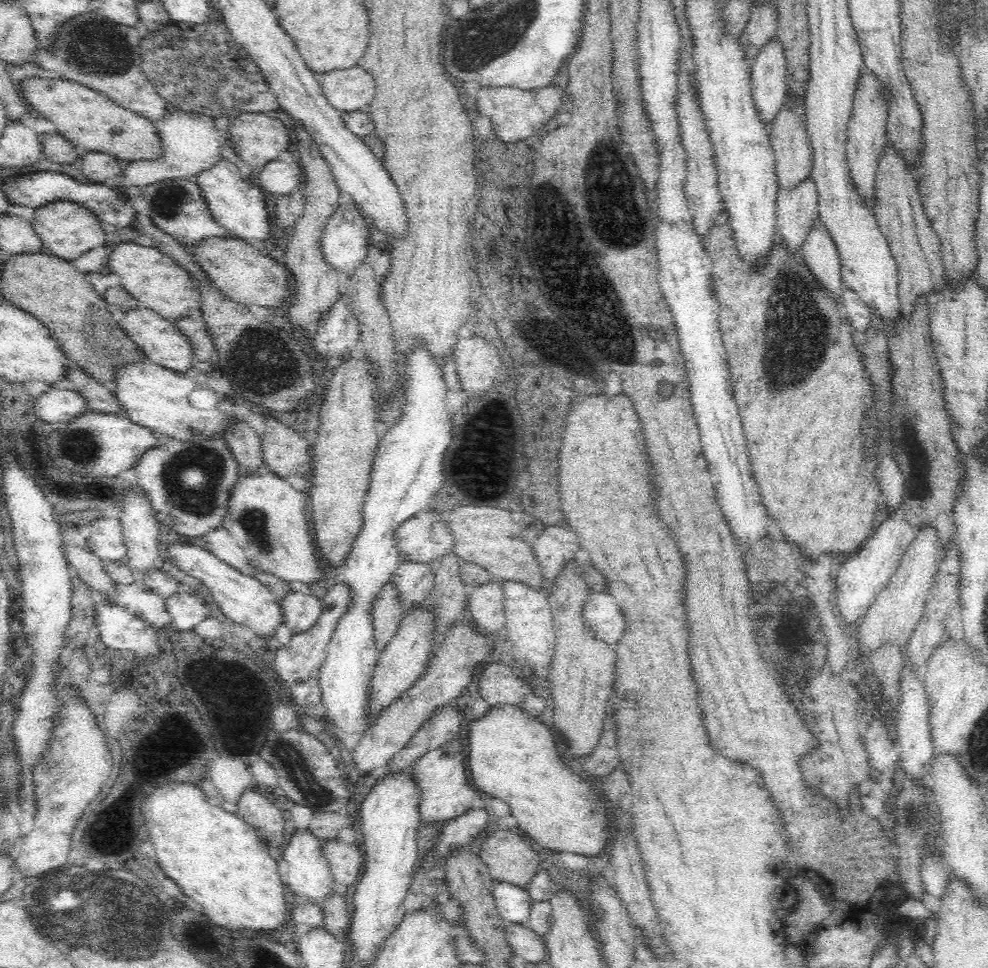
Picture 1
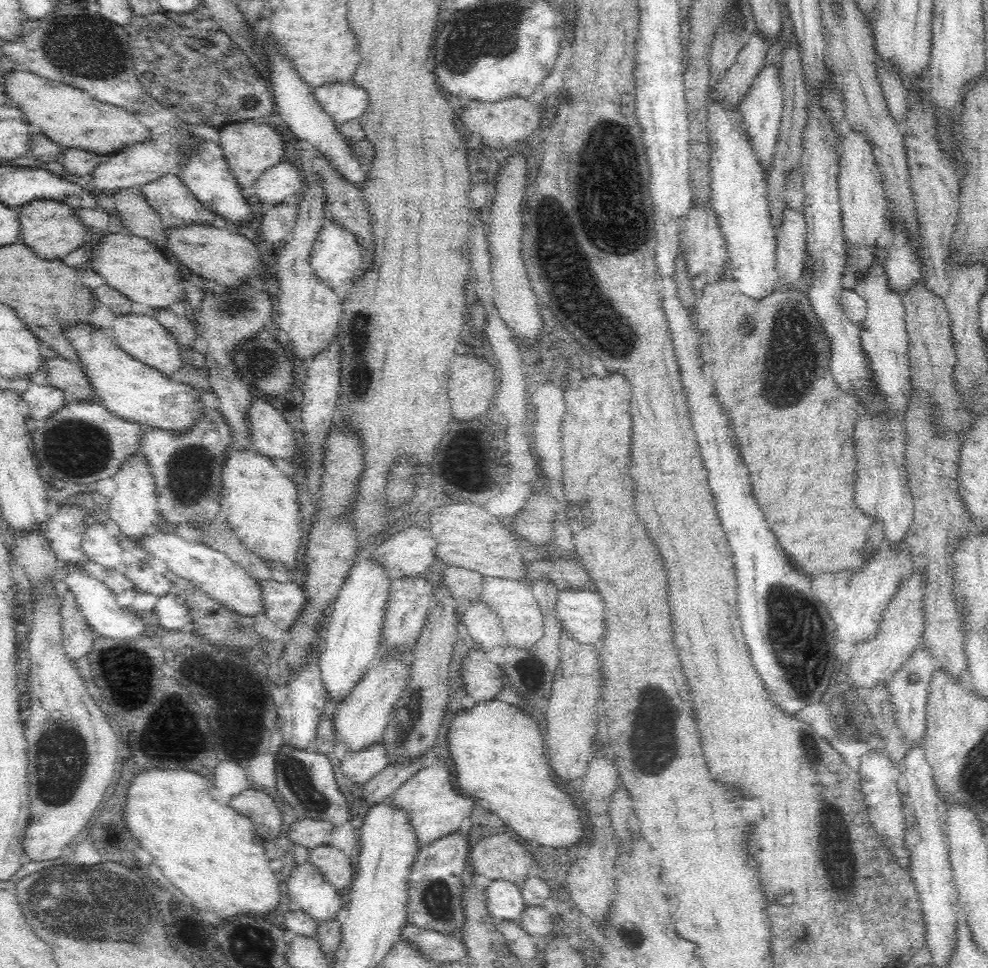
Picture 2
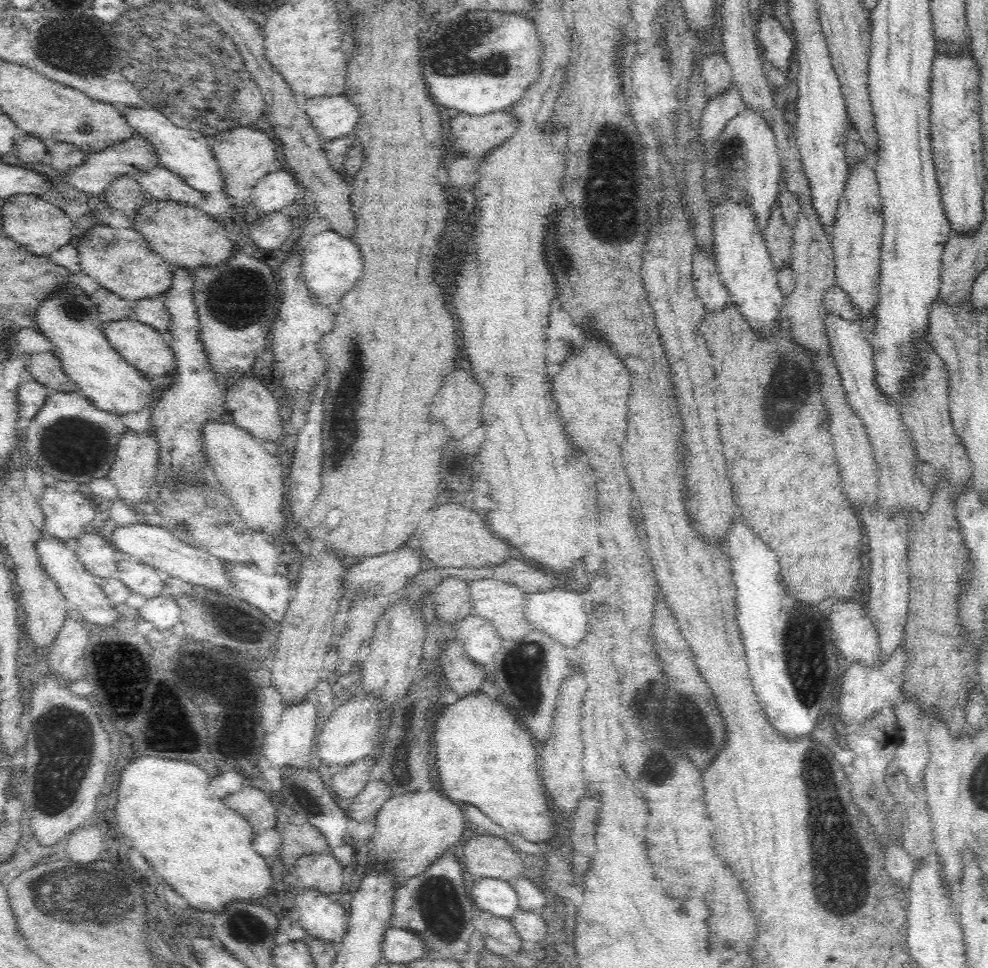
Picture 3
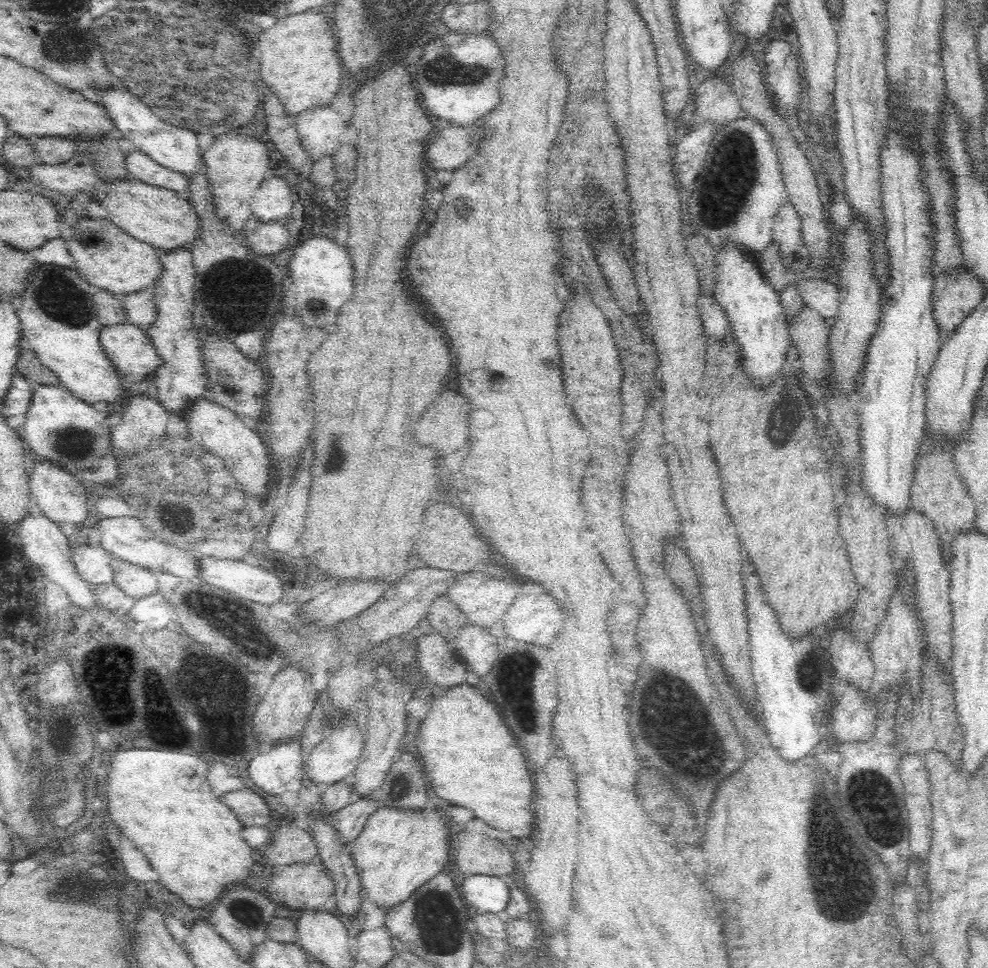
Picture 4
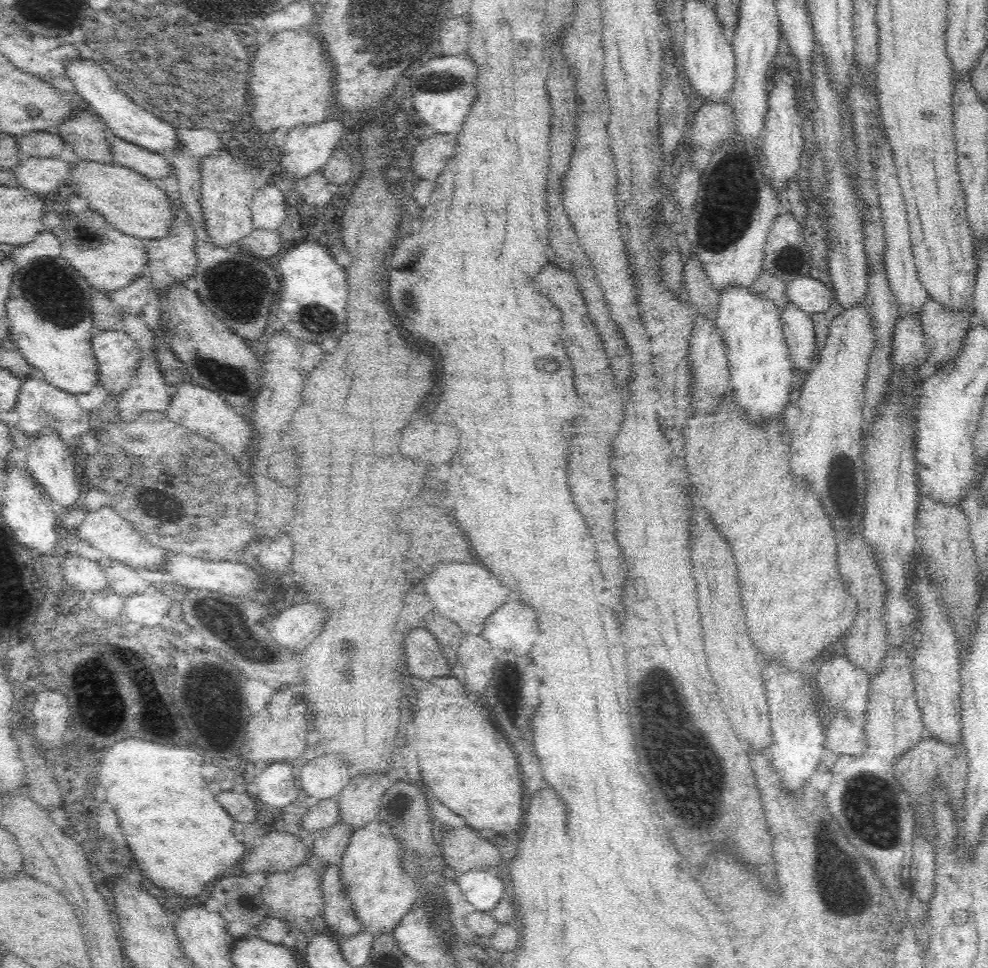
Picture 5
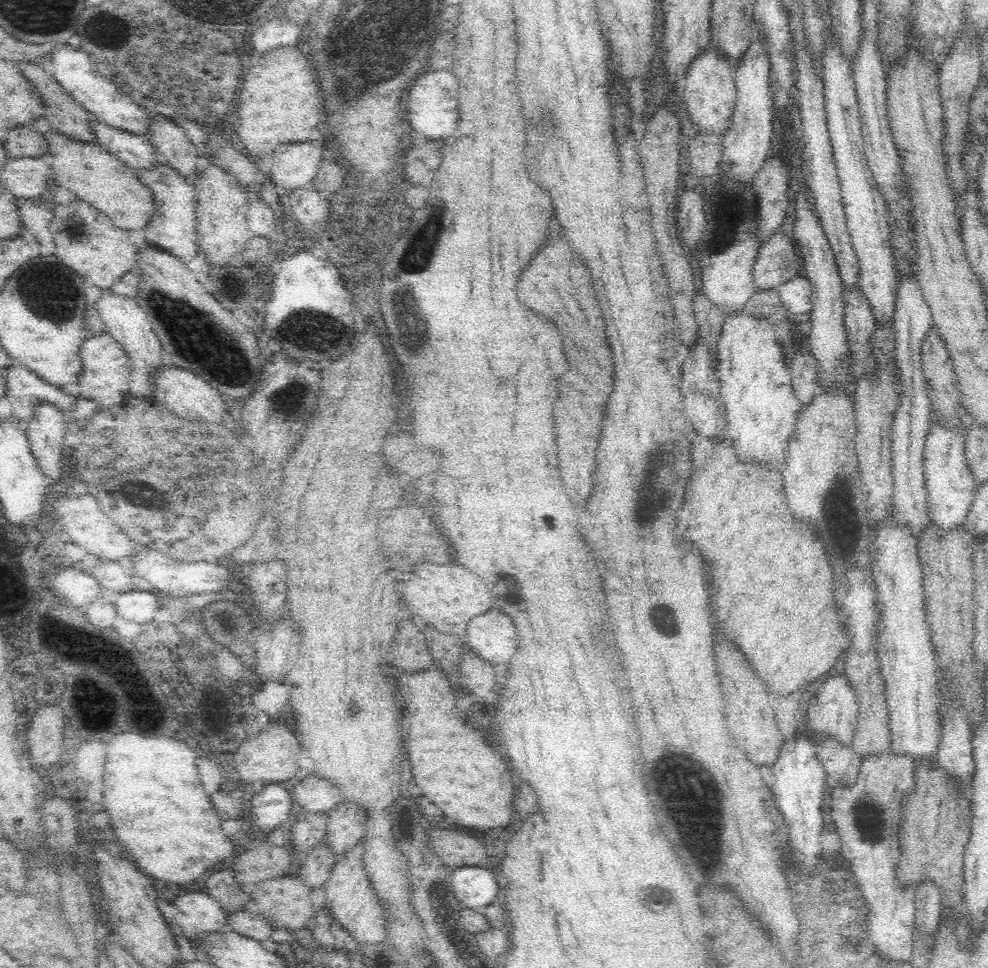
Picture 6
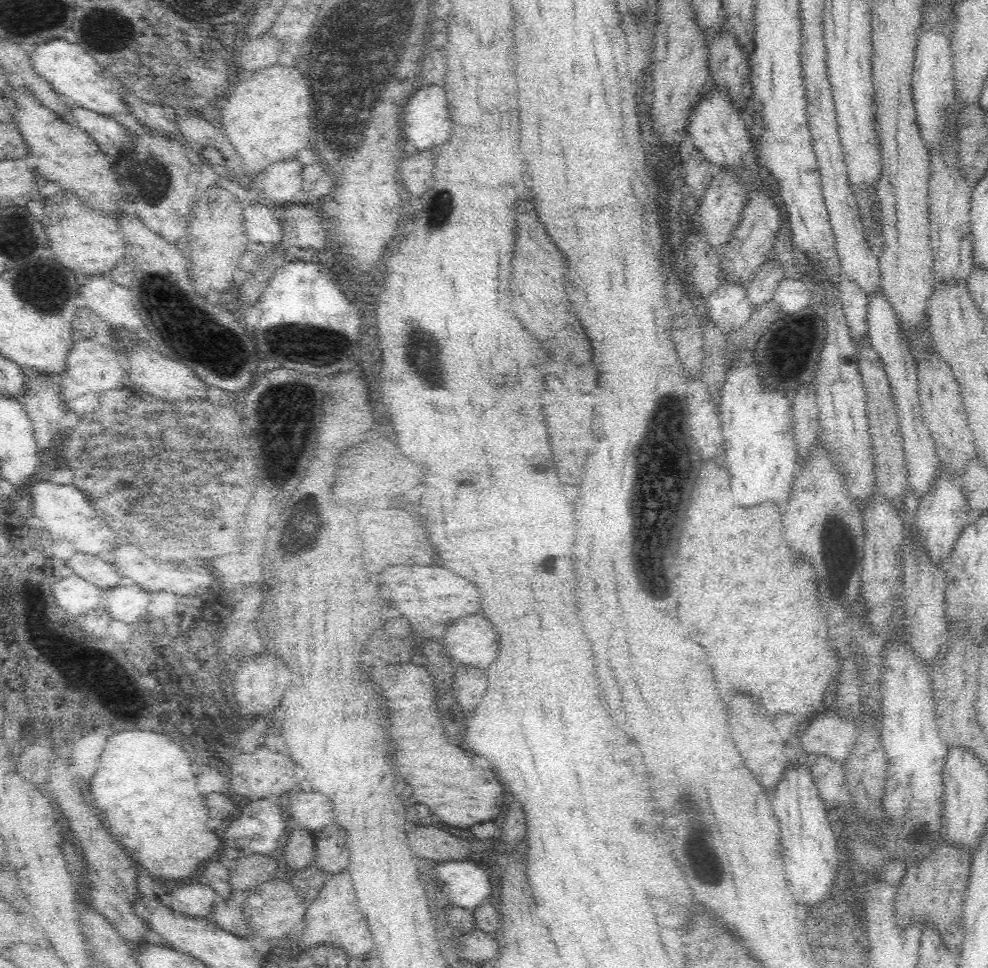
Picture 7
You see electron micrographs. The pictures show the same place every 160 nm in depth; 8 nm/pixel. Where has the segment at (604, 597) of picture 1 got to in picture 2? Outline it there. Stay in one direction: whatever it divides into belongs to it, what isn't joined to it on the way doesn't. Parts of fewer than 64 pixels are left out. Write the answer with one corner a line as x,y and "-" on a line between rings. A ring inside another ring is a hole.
558,592
556,618
566,628
568,638
580,644
594,644
604,636
604,606
596,592

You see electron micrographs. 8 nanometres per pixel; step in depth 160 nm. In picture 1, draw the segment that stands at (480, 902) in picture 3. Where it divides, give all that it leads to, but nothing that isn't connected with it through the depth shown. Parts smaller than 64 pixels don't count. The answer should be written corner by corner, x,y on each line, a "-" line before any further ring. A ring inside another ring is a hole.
499,882
491,892
501,920
507,924
523,924
530,913
531,900
527,889
509,882

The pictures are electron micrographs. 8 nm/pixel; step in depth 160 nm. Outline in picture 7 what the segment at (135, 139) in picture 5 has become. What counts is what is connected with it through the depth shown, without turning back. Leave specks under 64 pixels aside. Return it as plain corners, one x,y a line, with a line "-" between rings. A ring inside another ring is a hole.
64,38
46,40
36,44
32,54
32,66
36,74
40,74
46,82
52,84
52,89
62,98
61,101
69,107
80,107
100,114
126,113
124,93
114,77
107,76
102,65
91,55
84,52
78,44
70,44

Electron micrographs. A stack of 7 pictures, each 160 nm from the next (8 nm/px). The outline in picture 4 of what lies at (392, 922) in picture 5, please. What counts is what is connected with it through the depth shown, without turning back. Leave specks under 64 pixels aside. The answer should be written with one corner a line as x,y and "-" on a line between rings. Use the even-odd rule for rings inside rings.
433,807
426,811
376,808
366,820
362,832
349,846
363,898
369,898
386,914
442,872
450,852
448,818
444,810

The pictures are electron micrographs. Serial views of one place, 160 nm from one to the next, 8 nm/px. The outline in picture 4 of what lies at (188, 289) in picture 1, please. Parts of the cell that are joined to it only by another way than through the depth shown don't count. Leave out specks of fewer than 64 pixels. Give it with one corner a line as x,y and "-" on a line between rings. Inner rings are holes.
85,217
72,228
74,234
63,240
67,244
70,255
72,255
72,262
78,268
79,275
92,289
104,290
121,297
140,290
144,291
158,281
160,249
153,248
148,242
140,242
104,218

